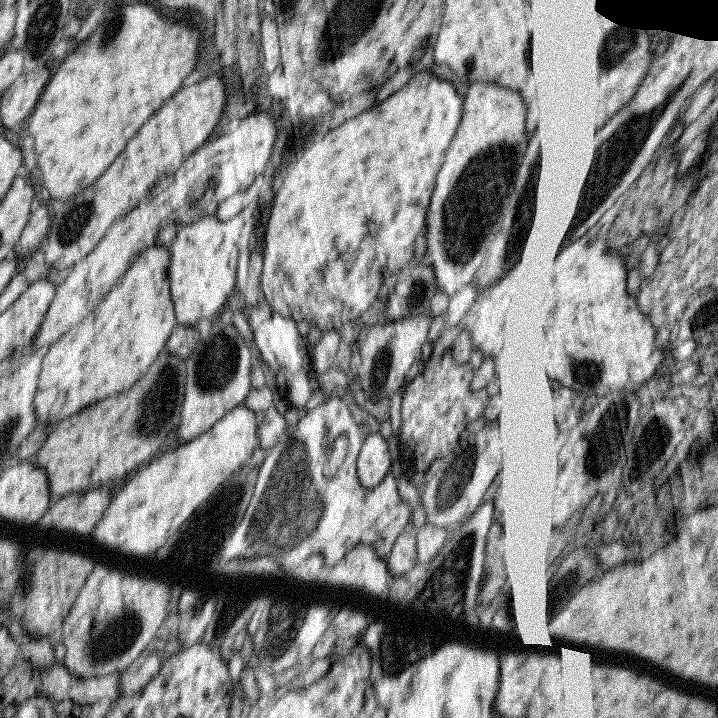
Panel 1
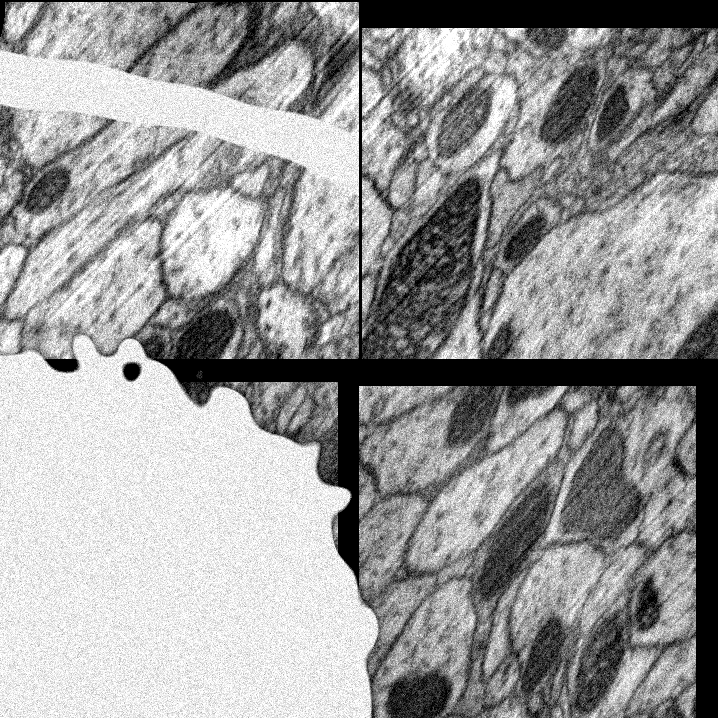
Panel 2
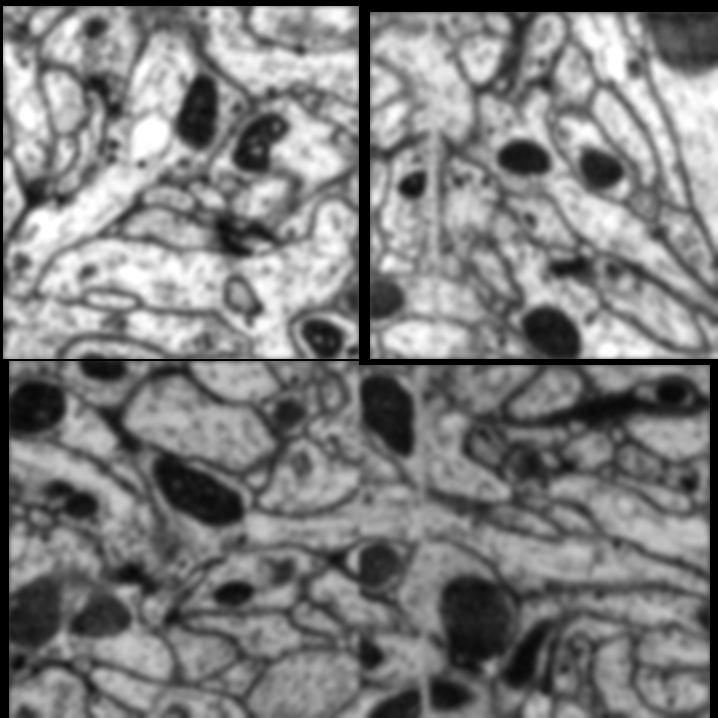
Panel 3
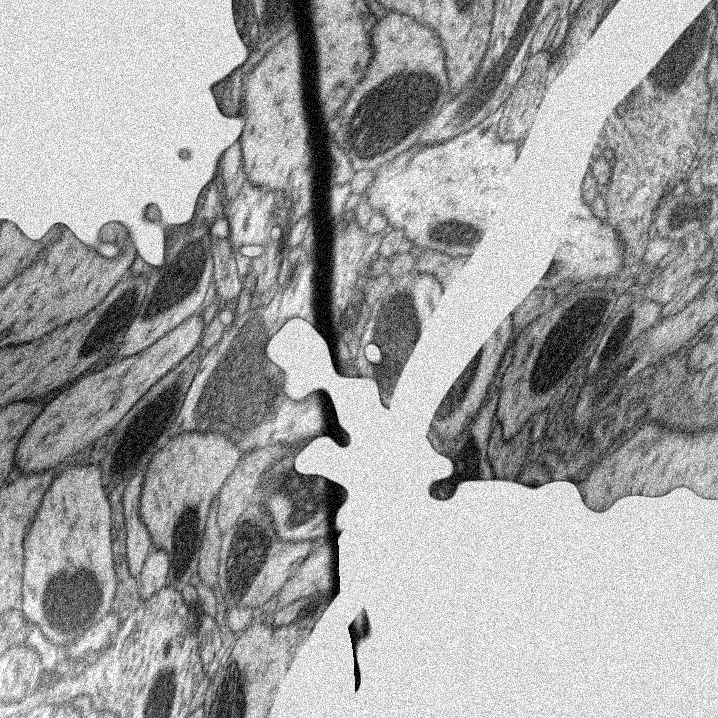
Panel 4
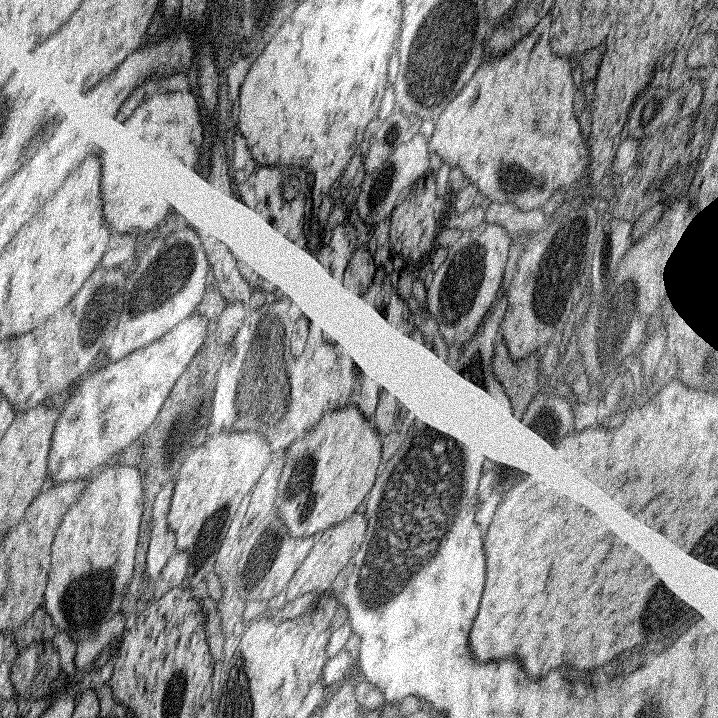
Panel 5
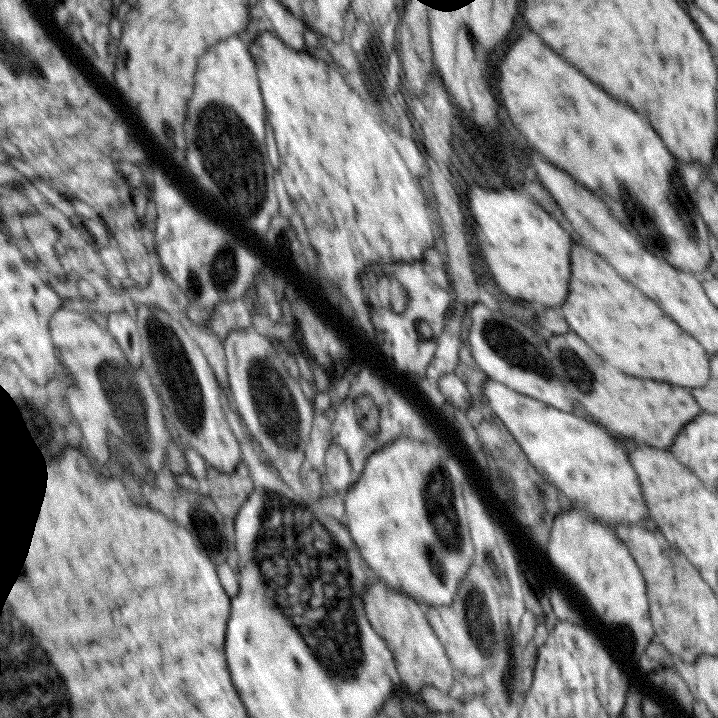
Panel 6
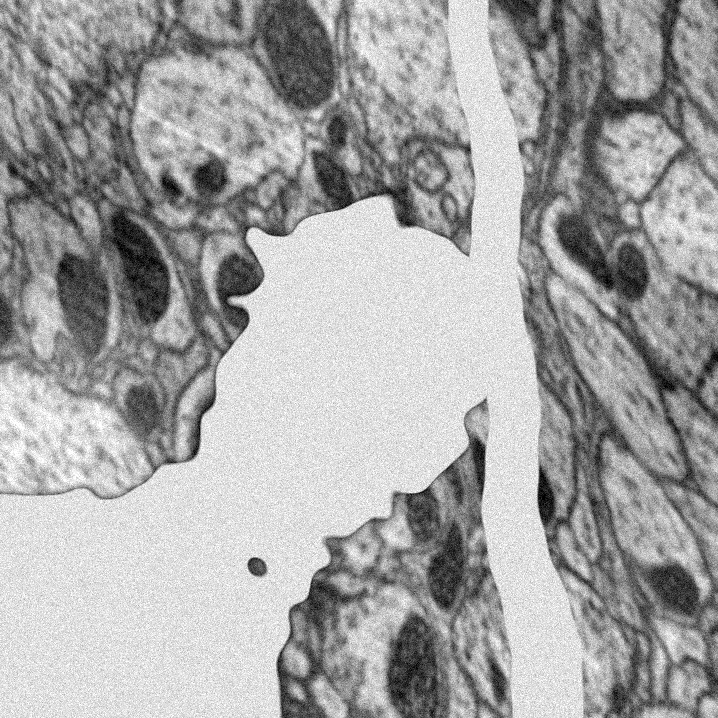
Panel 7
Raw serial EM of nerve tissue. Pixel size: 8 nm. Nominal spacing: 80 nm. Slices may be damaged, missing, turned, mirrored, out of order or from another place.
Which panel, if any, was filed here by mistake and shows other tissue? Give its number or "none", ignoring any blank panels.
3

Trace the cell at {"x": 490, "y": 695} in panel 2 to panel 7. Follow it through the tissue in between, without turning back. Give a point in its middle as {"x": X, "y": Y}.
{"x": 570, "y": 554}

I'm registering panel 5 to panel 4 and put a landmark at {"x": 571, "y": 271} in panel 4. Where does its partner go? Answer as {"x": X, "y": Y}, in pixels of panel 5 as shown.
{"x": 550, "y": 196}

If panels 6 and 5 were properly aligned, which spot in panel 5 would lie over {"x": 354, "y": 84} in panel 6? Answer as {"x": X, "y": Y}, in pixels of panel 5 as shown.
{"x": 288, "y": 7}

